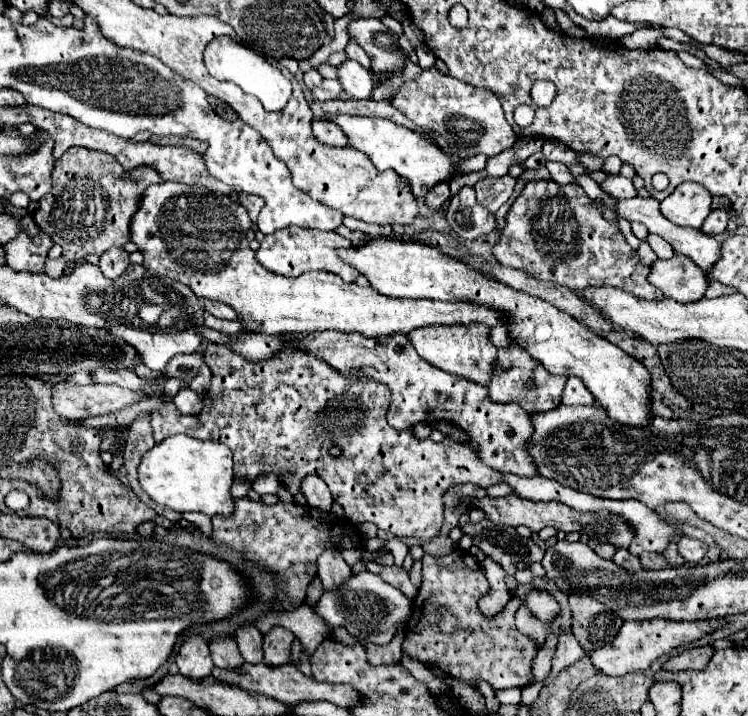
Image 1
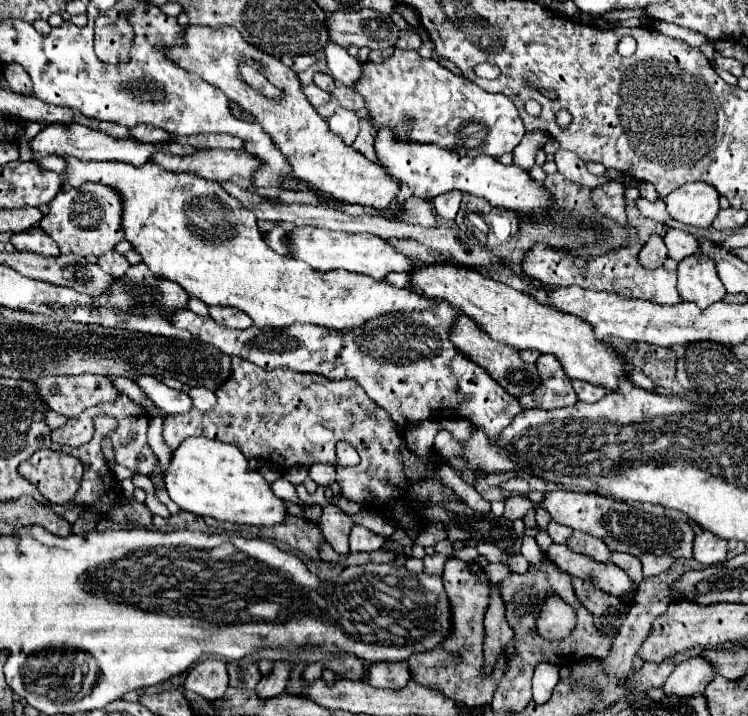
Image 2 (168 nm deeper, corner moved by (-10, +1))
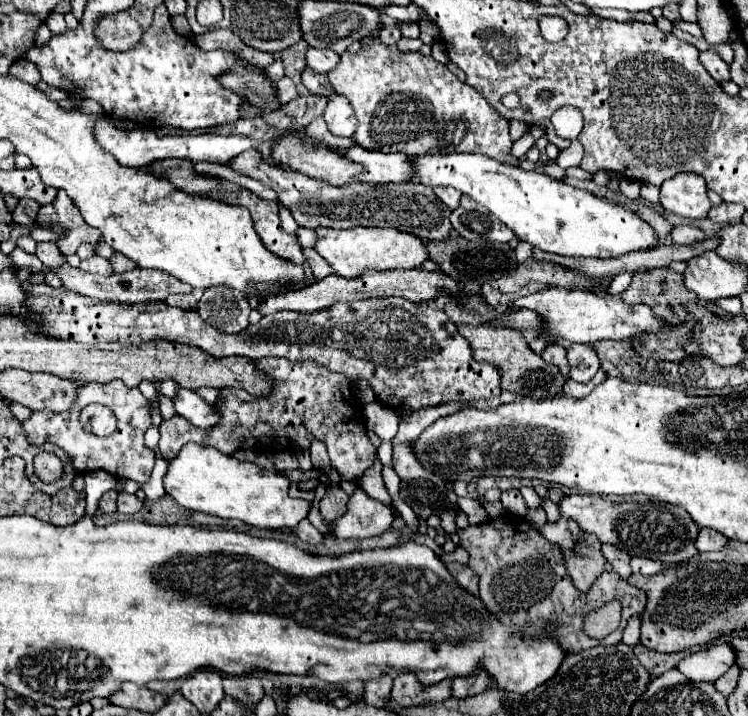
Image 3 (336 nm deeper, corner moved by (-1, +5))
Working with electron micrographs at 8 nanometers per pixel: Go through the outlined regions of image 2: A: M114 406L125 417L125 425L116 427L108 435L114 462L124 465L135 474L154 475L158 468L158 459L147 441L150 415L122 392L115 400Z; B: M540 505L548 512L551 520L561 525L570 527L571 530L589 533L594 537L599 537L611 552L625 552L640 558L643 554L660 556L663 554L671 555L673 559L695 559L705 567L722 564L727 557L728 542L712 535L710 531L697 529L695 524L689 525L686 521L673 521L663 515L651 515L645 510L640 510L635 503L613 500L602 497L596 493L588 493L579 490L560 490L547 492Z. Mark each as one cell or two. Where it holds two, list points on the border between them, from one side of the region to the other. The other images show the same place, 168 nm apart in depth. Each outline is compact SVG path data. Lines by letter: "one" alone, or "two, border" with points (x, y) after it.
A: one
B: two, border (697, 529), (693, 539), (692, 557)

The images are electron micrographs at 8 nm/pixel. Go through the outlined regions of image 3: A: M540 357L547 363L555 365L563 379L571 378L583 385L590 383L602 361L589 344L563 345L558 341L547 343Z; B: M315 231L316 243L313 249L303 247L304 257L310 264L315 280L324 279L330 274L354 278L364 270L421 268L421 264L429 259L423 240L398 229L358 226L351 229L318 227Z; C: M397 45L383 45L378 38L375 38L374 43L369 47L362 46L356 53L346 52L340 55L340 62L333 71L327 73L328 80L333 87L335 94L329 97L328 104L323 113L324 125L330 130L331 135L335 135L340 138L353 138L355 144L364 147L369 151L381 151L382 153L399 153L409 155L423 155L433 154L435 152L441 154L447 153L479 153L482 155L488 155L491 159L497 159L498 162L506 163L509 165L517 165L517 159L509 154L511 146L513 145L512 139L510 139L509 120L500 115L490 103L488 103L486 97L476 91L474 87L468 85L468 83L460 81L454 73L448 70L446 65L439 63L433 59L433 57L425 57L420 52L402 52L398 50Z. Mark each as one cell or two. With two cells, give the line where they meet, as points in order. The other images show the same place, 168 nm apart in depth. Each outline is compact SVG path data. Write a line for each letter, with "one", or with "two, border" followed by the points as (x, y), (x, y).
A: two, border (566, 345), (566, 357), (571, 377)
B: two, border (313, 247), (327, 262), (333, 273)
C: two, border (335, 94), (337, 93), (344, 97), (354, 111), (357, 126), (352, 135), (353, 137)

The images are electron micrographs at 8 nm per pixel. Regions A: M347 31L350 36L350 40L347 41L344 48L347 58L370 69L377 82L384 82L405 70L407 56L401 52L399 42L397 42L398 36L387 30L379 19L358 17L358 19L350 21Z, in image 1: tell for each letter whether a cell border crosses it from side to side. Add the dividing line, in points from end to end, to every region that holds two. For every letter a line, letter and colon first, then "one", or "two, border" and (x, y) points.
A: two, border (350, 39), (353, 38), (366, 53), (369, 58), (370, 68)

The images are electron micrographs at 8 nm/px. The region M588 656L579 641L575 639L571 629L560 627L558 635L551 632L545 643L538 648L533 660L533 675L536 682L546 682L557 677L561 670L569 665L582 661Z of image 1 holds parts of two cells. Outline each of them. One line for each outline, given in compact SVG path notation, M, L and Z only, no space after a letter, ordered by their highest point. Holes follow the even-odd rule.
M558 628L558 645L553 656L551 678L557 677L561 670L568 668L569 665L582 661L588 653L585 653L579 641L575 639L571 629Z
M551 632L545 643L538 648L537 656L533 660L533 675L536 682L546 682L551 678L552 661L558 645L558 636Z

